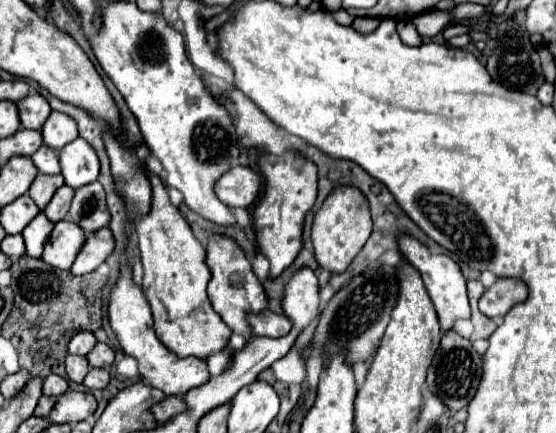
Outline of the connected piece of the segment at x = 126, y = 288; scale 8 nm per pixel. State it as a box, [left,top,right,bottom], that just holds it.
[109,254,211,396]

